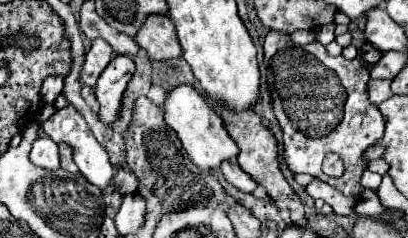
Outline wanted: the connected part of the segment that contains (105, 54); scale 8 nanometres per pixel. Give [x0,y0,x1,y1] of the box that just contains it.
[80,40,114,88]

